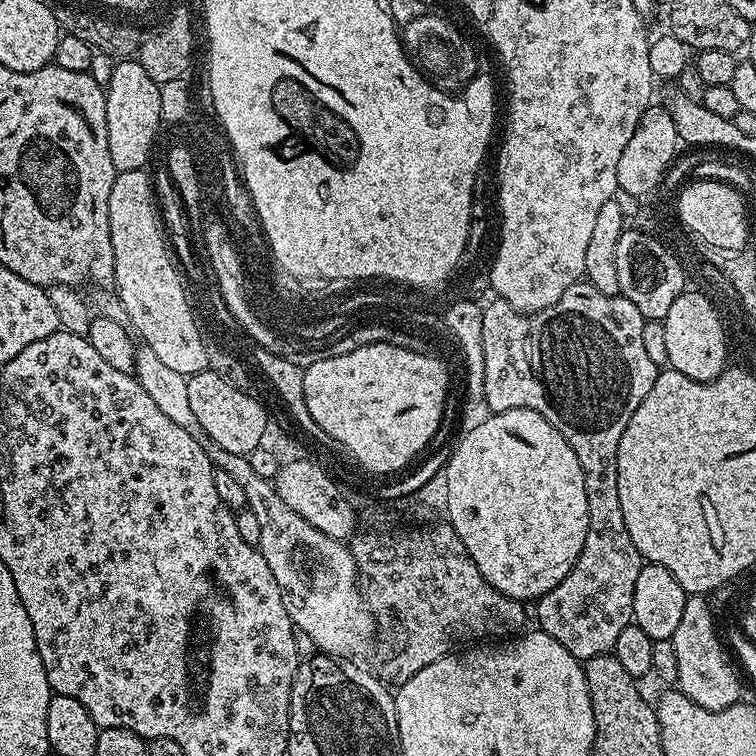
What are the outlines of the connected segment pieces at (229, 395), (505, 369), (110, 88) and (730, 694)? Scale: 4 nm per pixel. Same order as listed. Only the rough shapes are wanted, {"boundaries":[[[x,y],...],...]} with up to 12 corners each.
{"boundaries":[[[217,372],[188,377],[190,407],[222,450],[247,457],[270,414]],[[587,282],[483,309],[487,411],[582,466],[582,554],[535,601],[576,660],[633,623],[618,442],[656,381],[644,315]],[[139,59],[106,79],[106,134],[117,172],[144,168],[161,130],[160,85]],[[689,595],[672,649],[686,698],[741,703],[737,669],[703,595]]]}

